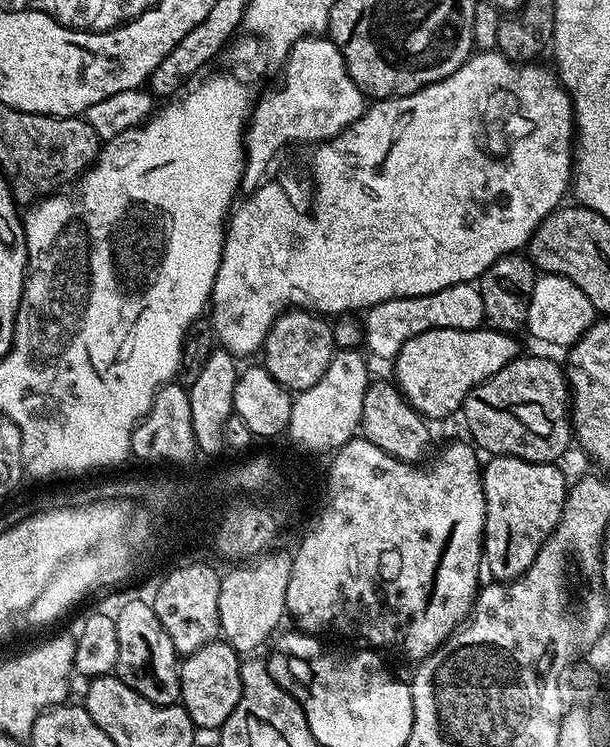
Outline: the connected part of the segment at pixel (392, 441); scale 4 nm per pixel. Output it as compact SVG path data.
M373 379L369 383L362 402L359 431L363 439L374 442L374 446L386 450L394 458L408 464L423 461L423 456L428 452L428 444L430 445L428 420L405 400L399 387L391 379L388 380Z

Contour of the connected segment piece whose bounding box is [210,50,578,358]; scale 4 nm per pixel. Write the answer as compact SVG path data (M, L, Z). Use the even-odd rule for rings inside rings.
M480 50L468 57L468 61L454 74L434 82L409 96L394 96L390 100L377 100L365 107L364 113L344 131L344 136L328 148L316 150L316 172L314 182L320 183L320 216L316 220L304 220L287 208L287 192L279 183L261 183L251 193L249 200L241 199L231 213L226 228L224 253L218 266L216 281L212 287L210 301L210 327L215 339L237 357L243 358L251 352L259 353L268 332L282 313L292 310L311 310L317 314L348 314L352 308L367 310L390 299L407 296L433 294L455 284L479 281L492 263L508 253L519 253L536 232L541 222L551 212L561 207L564 191L569 191L574 176L574 133L576 118L572 111L572 98L560 83L551 67L539 68L536 62L508 60L499 50Z

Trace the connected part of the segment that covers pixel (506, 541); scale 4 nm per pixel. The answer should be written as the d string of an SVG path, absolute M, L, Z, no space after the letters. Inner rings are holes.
M492 456L489 461L482 468L486 502L482 556L486 564L488 560L493 581L511 582L530 570L534 558L538 558L538 550L542 550L544 543L552 537L564 512L564 499L568 496L570 484L569 481L564 481L564 476L556 469L555 463L539 464L517 456Z

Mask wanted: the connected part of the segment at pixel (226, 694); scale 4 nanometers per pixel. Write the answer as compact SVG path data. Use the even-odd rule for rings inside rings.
M217 638L211 644L202 646L193 656L183 659L180 666L180 700L187 708L197 729L218 730L230 718L234 706L238 706L242 694L241 653L236 652Z

